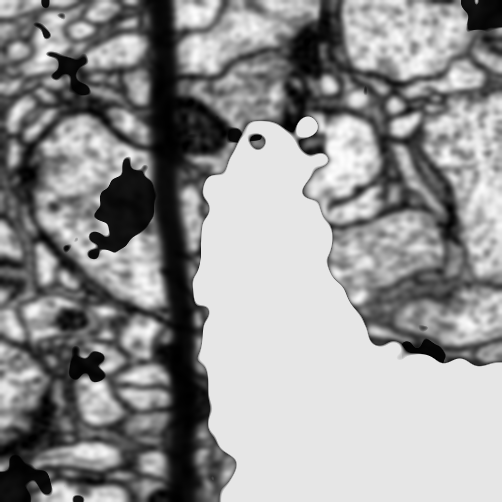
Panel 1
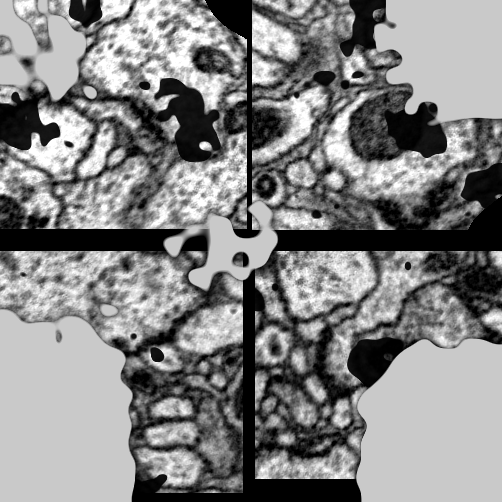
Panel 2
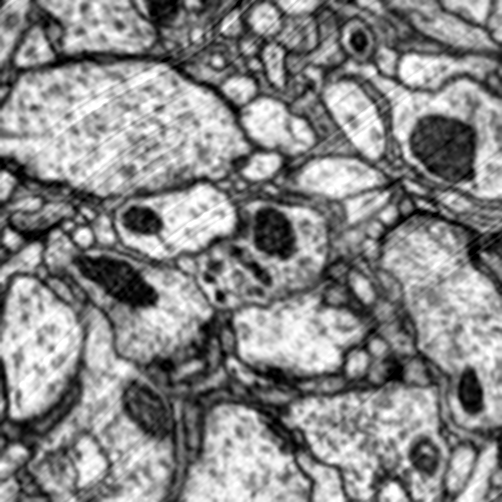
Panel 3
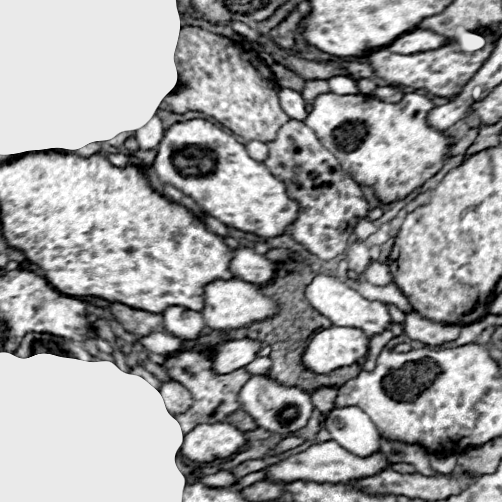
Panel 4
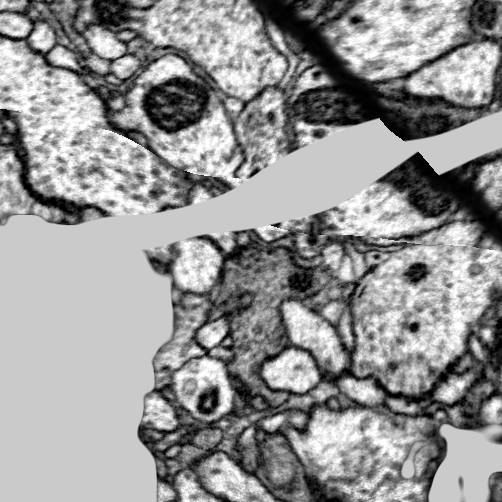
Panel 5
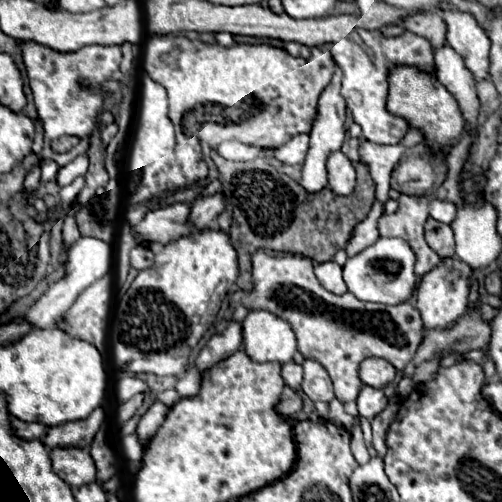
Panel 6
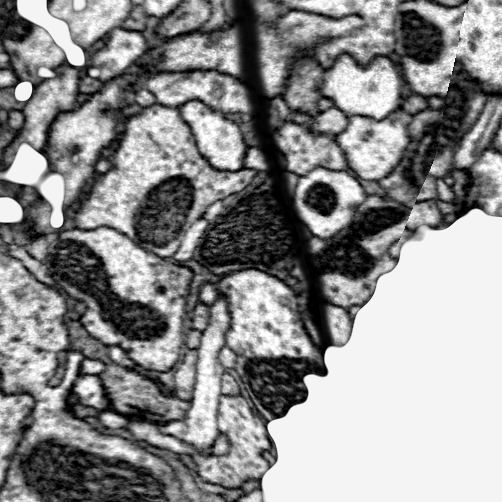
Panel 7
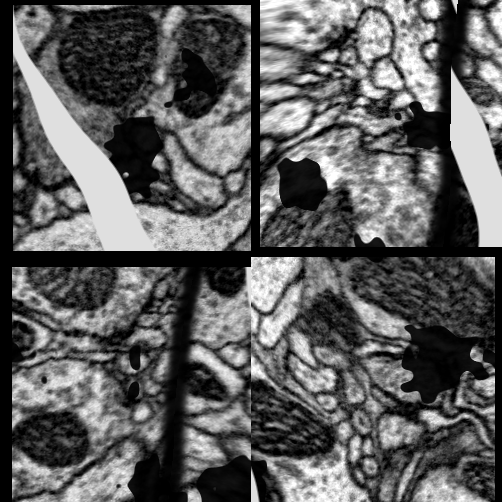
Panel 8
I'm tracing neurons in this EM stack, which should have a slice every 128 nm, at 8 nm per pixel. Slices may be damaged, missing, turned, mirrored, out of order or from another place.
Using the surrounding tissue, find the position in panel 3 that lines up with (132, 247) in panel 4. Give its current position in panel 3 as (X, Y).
(142, 133)

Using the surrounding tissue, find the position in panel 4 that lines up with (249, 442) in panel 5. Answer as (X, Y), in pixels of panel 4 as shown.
(347, 415)

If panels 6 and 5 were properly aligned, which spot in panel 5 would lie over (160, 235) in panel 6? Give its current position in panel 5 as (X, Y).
(257, 134)

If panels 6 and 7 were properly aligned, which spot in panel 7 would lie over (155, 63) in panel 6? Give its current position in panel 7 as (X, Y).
(82, 220)

